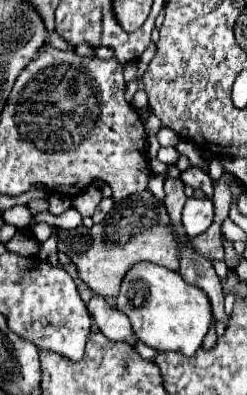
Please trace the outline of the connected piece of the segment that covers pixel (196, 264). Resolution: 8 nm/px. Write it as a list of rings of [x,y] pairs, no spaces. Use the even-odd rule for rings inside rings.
[[[188,247],[182,251],[182,257],[180,257],[180,275],[206,291],[206,295],[210,297],[212,301],[212,309],[214,309],[214,319],[216,321],[222,321],[224,325],[230,323],[230,317],[226,315],[224,311],[224,291],[222,291],[222,283],[212,267],[212,263],[208,259],[202,259],[198,255],[194,255]]]

